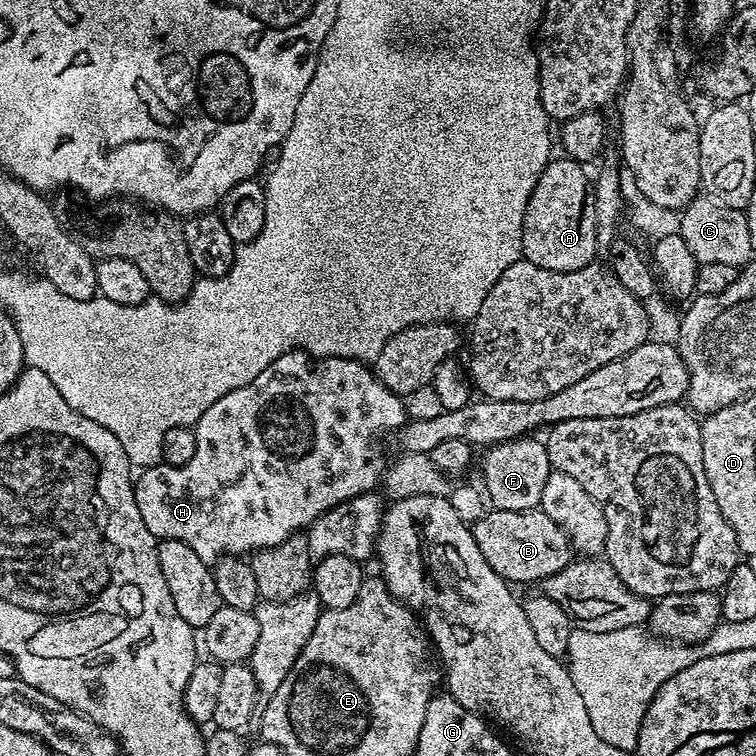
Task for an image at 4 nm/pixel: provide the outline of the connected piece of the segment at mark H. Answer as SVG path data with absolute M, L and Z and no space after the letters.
M299 350L282 354L274 358L274 362L270 362L270 366L266 366L266 370L262 370L262 374L254 378L254 382L238 390L230 390L226 398L218 398L218 402L214 402L214 406L210 406L210 410L202 414L202 418L194 425L198 438L198 450L194 450L194 458L190 458L186 466L172 468L161 462L152 468L143 469L135 477L136 501L138 511L142 514L142 522L146 522L146 530L150 530L150 534L154 534L157 541L186 542L186 546L190 546L190 550L194 550L194 554L198 554L198 558L202 558L202 562L206 562L209 566L221 560L223 556L243 557L245 554L261 552L264 548L278 546L286 542L286 538L311 528L312 523L331 508L336 508L347 500L353 500L356 496L362 496L365 492L371 492L381 483L386 459L384 460L384 448L380 445L380 439L391 428L399 430L404 427L406 423L404 404L405 401L401 397L386 386L382 386L375 371L365 361L337 356L311 356L309 352Z

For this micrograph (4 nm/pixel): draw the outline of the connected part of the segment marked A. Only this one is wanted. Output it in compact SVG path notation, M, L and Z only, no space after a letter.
M553 158L548 161L546 170L542 170L542 174L530 194L530 202L526 206L526 218L522 226L522 256L523 259L534 262L534 266L542 266L546 270L569 272L587 268L595 261L592 259L598 255L596 215L594 214L590 176L588 180L584 171L586 171L585 165L567 158Z

